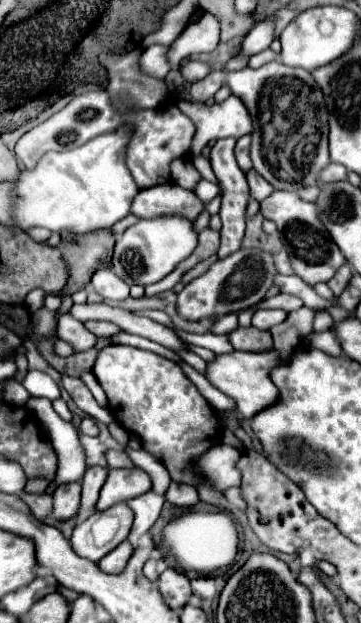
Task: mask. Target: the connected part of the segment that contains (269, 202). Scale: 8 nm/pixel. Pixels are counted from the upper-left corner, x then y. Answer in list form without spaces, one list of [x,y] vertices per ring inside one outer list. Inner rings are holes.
[[[275,190],[271,196],[267,196],[265,200],[259,202],[259,214],[265,220],[271,220],[277,224],[277,230],[281,234],[285,234],[289,240],[283,240],[285,246],[289,246],[289,254],[291,254],[291,268],[293,272],[305,280],[309,286],[315,286],[317,282],[327,282],[337,268],[341,268],[341,264],[345,262],[345,258],[341,256],[341,250],[333,244],[333,240],[329,240],[329,234],[325,232],[323,224],[317,220],[317,212],[313,208],[313,202],[305,202],[301,200],[295,192],[283,192],[283,190]],[[293,238],[295,238],[295,246],[293,246]]]

